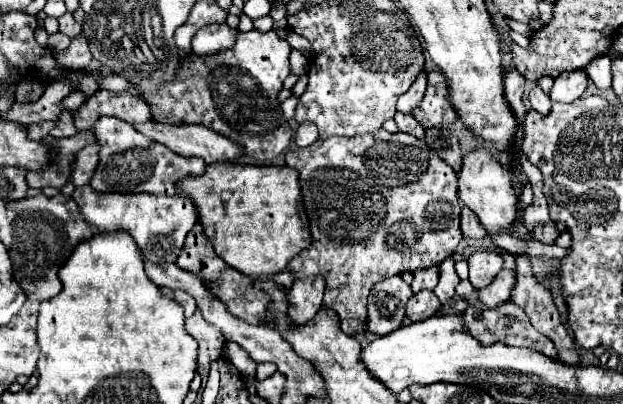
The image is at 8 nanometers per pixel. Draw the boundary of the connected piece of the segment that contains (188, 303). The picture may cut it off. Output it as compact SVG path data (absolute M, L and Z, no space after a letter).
M174 291L174 299L184 307L184 315L192 317L196 311L196 301L190 295L184 295L182 291Z

